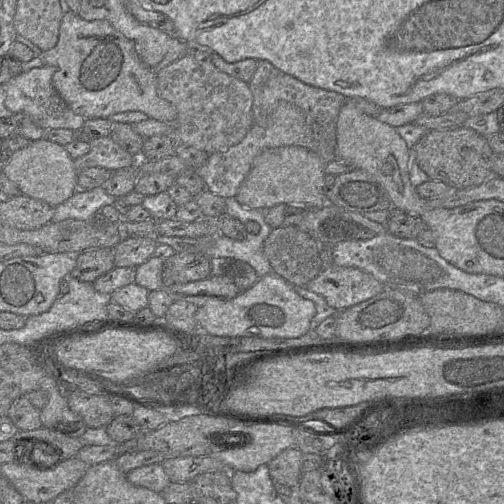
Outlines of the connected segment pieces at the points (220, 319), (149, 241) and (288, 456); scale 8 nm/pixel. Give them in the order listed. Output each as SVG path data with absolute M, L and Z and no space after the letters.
M268 274L249 289L225 302L209 302L198 307L196 320L203 332L219 337L299 338L312 329L316 308L301 297L294 286L279 275Z
M131 237L121 241L113 248L115 267L136 269L154 255L157 244L151 237Z
M290 447L272 459L268 468L273 481L297 487L302 475L302 455L297 447Z

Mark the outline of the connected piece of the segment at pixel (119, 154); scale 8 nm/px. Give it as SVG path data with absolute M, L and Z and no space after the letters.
M111 136L88 141L90 151L86 155L74 160L77 174L78 171L91 167L116 172L132 166L135 162L135 158L120 147Z

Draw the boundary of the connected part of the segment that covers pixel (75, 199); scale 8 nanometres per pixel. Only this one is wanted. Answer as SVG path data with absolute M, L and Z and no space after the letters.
M102 187L93 190L77 190L69 199L54 208L52 221L76 219L91 222L91 217L103 206L117 200Z

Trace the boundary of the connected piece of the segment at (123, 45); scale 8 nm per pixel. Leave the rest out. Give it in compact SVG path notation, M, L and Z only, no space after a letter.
M72 11L64 13L56 46L40 58L56 69L52 84L61 98L86 119L139 111L158 121L176 121L175 107L158 94L157 74L140 59L133 41L106 20L87 21Z

